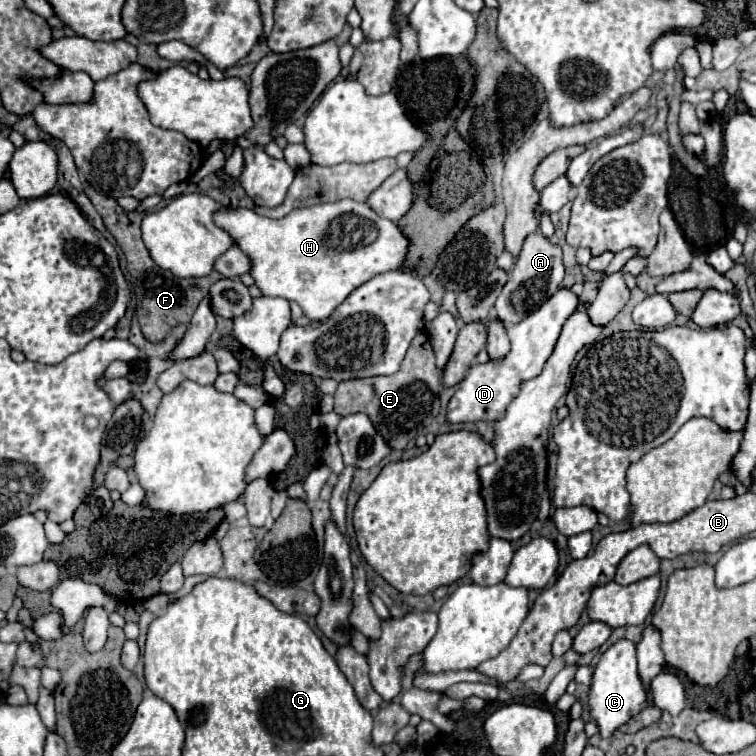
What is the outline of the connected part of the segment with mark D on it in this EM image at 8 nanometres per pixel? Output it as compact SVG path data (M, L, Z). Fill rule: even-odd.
M558 289L538 311L528 315L524 321L516 325L508 325L510 335L510 351L502 361L474 363L466 377L460 381L456 393L452 395L446 411L448 423L478 423L478 421L496 421L496 417L504 415L508 401L516 397L520 385L542 373L544 363L552 355L552 349L560 337L562 325L574 313L578 305L578 297L570 289Z

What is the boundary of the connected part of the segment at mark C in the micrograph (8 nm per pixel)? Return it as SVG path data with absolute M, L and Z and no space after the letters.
M620 639L614 643L594 667L590 691L588 691L588 711L594 723L598 725L600 737L610 737L616 729L620 729L628 719L632 719L646 703L646 689L638 677L636 669L636 645L628 639Z

